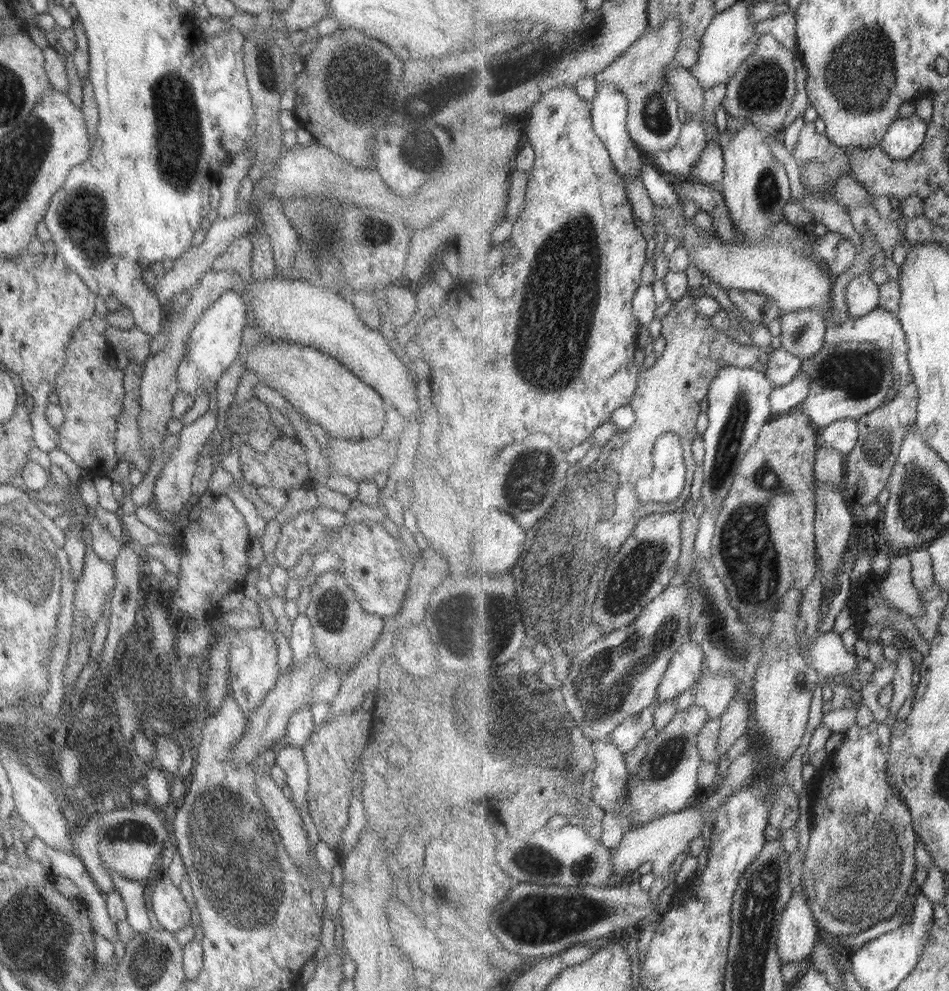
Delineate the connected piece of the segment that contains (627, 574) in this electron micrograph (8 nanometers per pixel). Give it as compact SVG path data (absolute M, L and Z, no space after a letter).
M682 510L653 513L637 523L633 535L625 542L601 582L599 598L595 602L593 618L609 634L638 620L647 606L670 587L678 573L679 558L683 550Z

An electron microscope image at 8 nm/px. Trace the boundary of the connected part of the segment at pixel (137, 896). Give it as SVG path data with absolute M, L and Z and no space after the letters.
M110 872L110 877L114 890L121 897L126 912L125 921L133 932L146 933L151 928L151 922L149 922L147 908L143 903L143 889L145 887L141 886L138 881L120 877L114 872Z

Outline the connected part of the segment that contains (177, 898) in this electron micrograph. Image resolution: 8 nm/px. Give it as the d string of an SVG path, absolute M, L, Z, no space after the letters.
M164 876L153 884L155 886L150 886L151 897L149 898L151 914L164 930L175 934L190 924L189 906L177 886L174 886L167 877Z

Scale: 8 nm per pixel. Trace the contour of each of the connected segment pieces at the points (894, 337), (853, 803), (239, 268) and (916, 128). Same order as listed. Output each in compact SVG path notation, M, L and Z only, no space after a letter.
M879 306L865 316L850 317L845 324L826 330L827 347L852 341L869 342L872 348L877 348L877 350L888 354L888 357L892 360L892 369L896 374L896 390L894 396L898 395L898 392L912 380L912 370L909 359L910 346L907 345L907 333L903 330L903 325L898 319L897 314Z
M873 720L867 727L854 724L845 734L843 744L835 752L828 754L828 760L818 769L818 775L807 783L809 787L812 787L809 793L811 795L808 795L808 798L812 808L809 820L813 825L813 830L808 854L804 861L804 884L799 888L807 895L818 926L822 931L835 938L845 937L847 934L859 934L859 932L869 930L871 926L875 926L881 920L889 920L907 898L911 878L913 878L913 873L919 865L915 861L915 846L917 846L919 839L918 834L915 832L915 817L912 816L911 808L906 805L906 801L895 792L894 785L890 783L889 779L889 756L893 738L891 727Z
M240 236L230 242L230 245L222 252L210 266L211 271L236 272L242 280L249 278L251 274L250 256L252 255L252 241L249 236Z
M919 114L910 117L891 125L880 145L893 160L910 159L925 143L929 123Z

